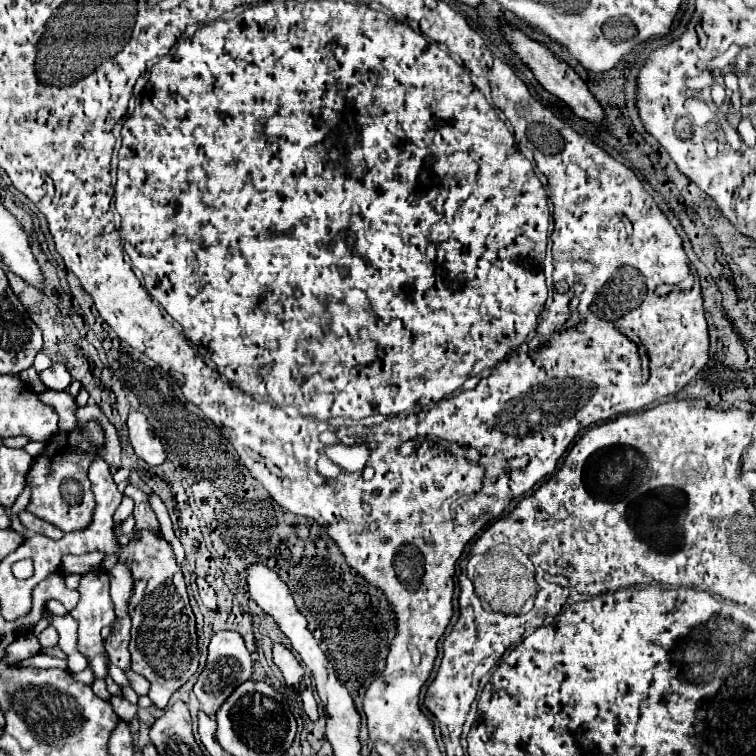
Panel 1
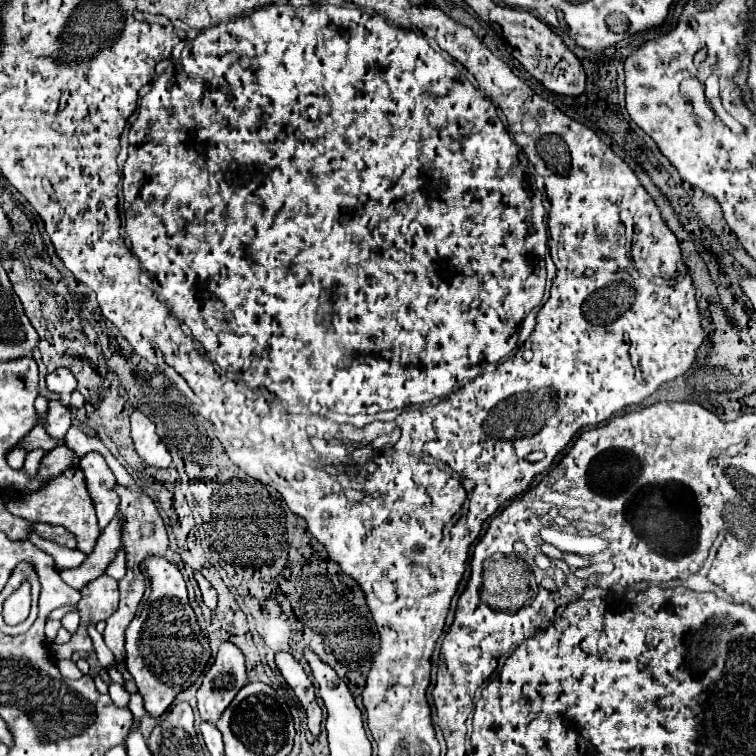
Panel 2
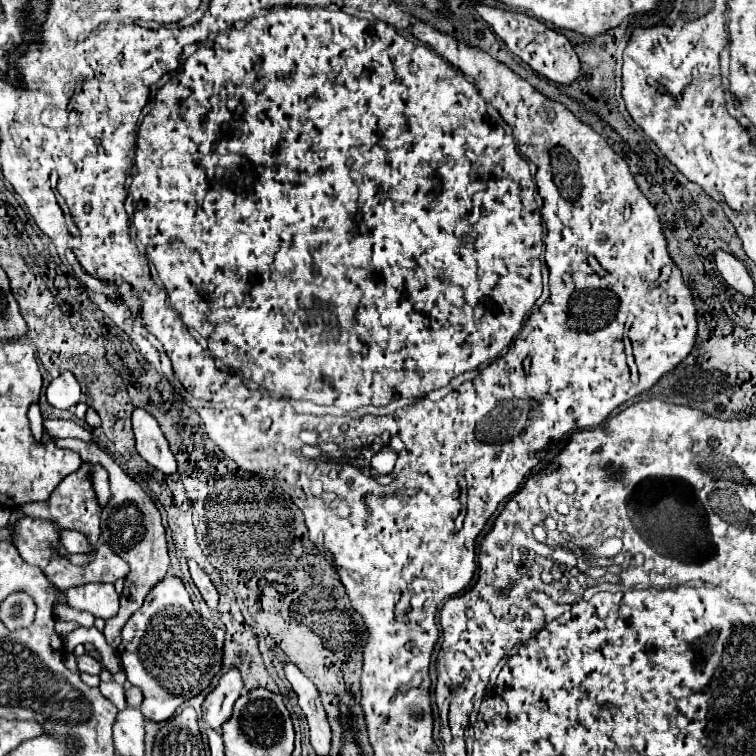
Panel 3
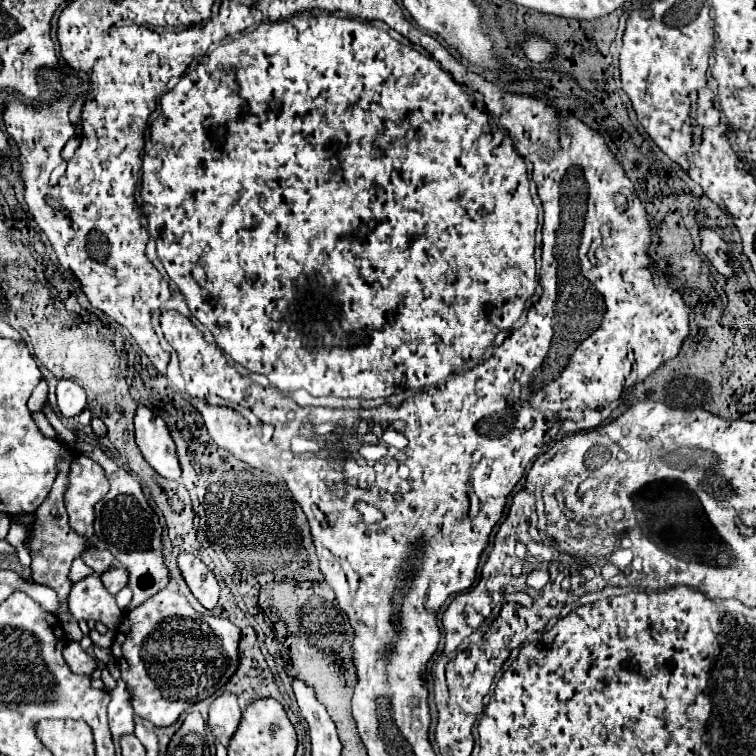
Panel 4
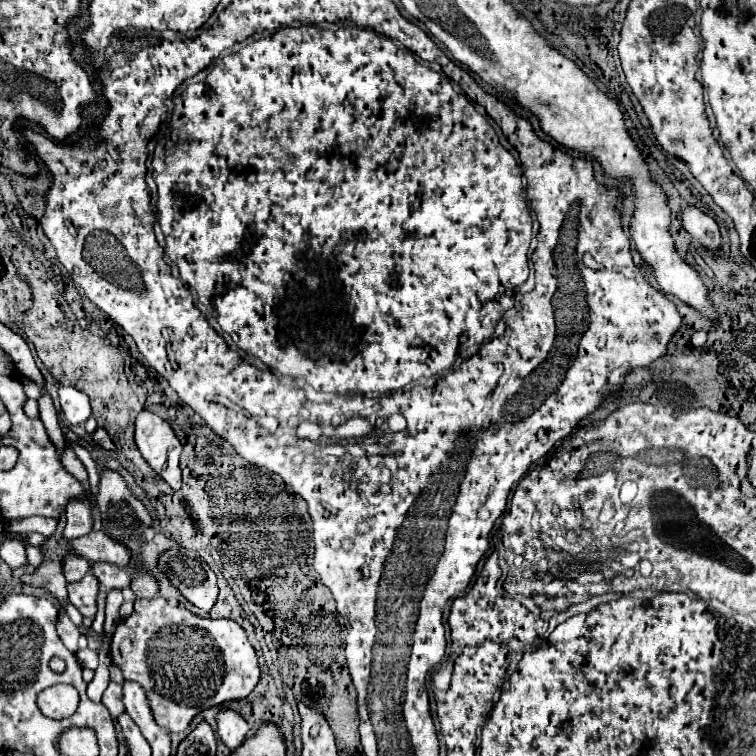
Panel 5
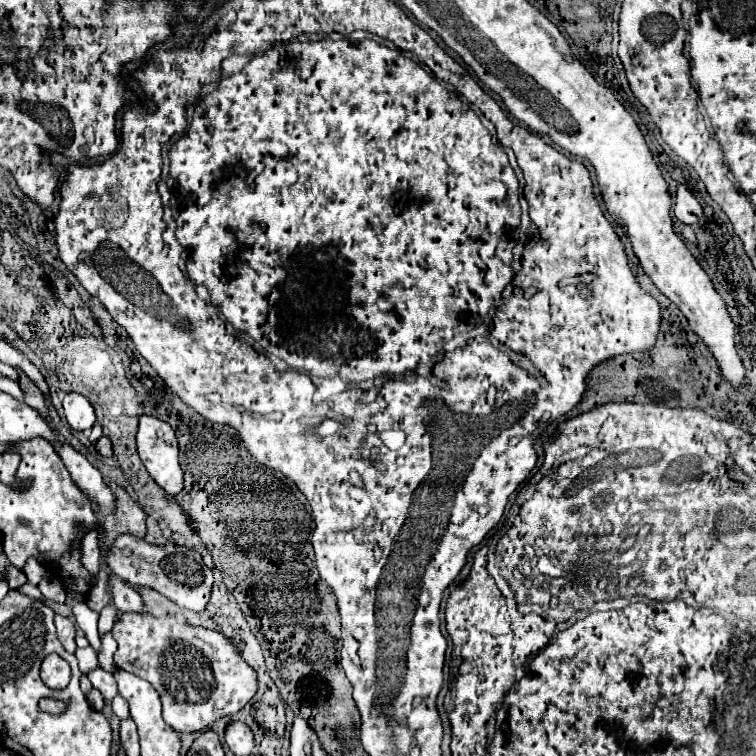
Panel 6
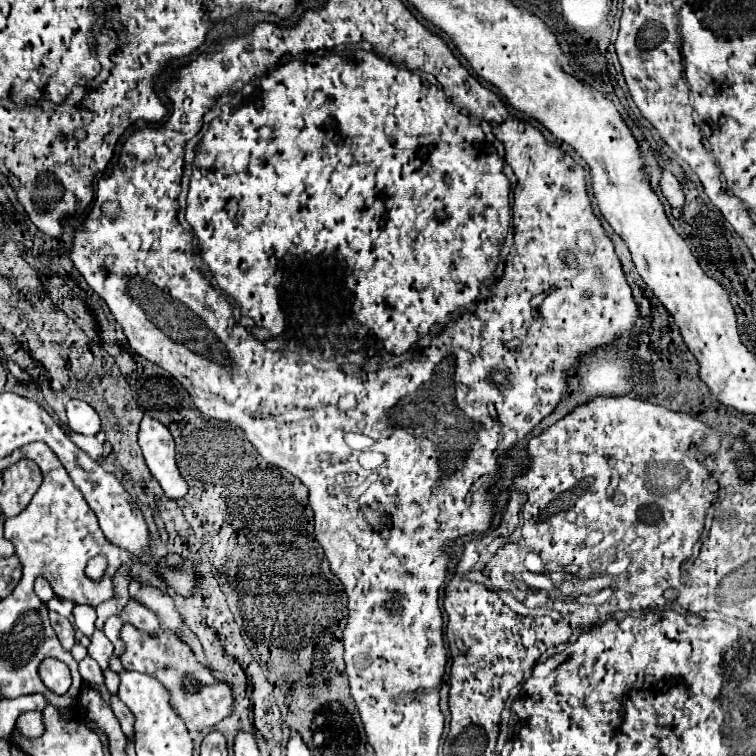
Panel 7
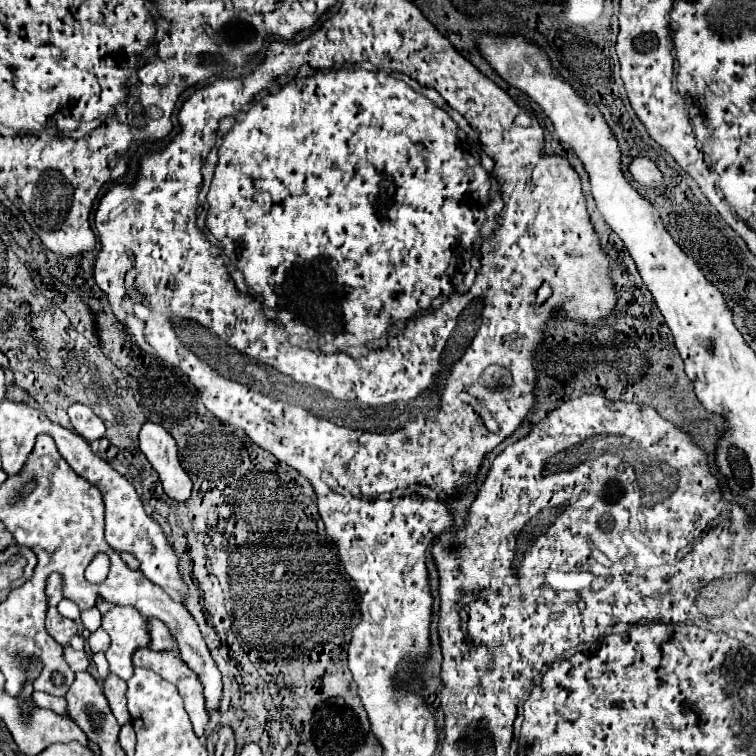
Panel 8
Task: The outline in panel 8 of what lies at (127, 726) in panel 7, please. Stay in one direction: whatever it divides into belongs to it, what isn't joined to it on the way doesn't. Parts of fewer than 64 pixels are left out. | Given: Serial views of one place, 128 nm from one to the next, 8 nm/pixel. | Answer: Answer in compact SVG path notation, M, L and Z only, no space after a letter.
M108 674L104 680L104 694L110 702L110 708L120 724L130 722L130 712L126 710L126 682L116 674Z

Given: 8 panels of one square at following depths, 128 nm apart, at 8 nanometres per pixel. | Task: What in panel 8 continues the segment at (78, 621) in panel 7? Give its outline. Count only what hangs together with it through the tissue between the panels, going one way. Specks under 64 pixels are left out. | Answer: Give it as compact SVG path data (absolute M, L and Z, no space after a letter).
M96 606L82 612L82 624L84 624L84 628L88 628L90 632L96 632L96 630L100 628L100 612L98 612Z

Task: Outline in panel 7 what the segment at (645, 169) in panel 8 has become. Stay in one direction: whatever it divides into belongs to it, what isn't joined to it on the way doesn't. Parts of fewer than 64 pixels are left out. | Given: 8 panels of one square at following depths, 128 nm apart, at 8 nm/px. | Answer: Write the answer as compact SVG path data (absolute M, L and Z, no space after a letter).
M662 170L662 176L660 176L658 184L660 184L660 190L662 190L664 198L670 202L670 206L674 206L674 208L682 208L684 206L682 188L680 188L678 180L668 170Z

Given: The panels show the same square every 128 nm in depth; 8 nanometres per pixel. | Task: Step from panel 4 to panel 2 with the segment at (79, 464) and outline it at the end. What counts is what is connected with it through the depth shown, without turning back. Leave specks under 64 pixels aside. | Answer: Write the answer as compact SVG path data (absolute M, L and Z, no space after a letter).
M70 468L68 472L60 474L56 480L50 480L40 492L32 494L32 496L10 498L6 502L6 510L14 516L28 520L28 522L46 522L46 524L64 526L68 532L76 534L78 550L84 554L90 554L94 550L94 544L100 536L94 504L92 504L88 490L86 490L86 478L80 468Z

